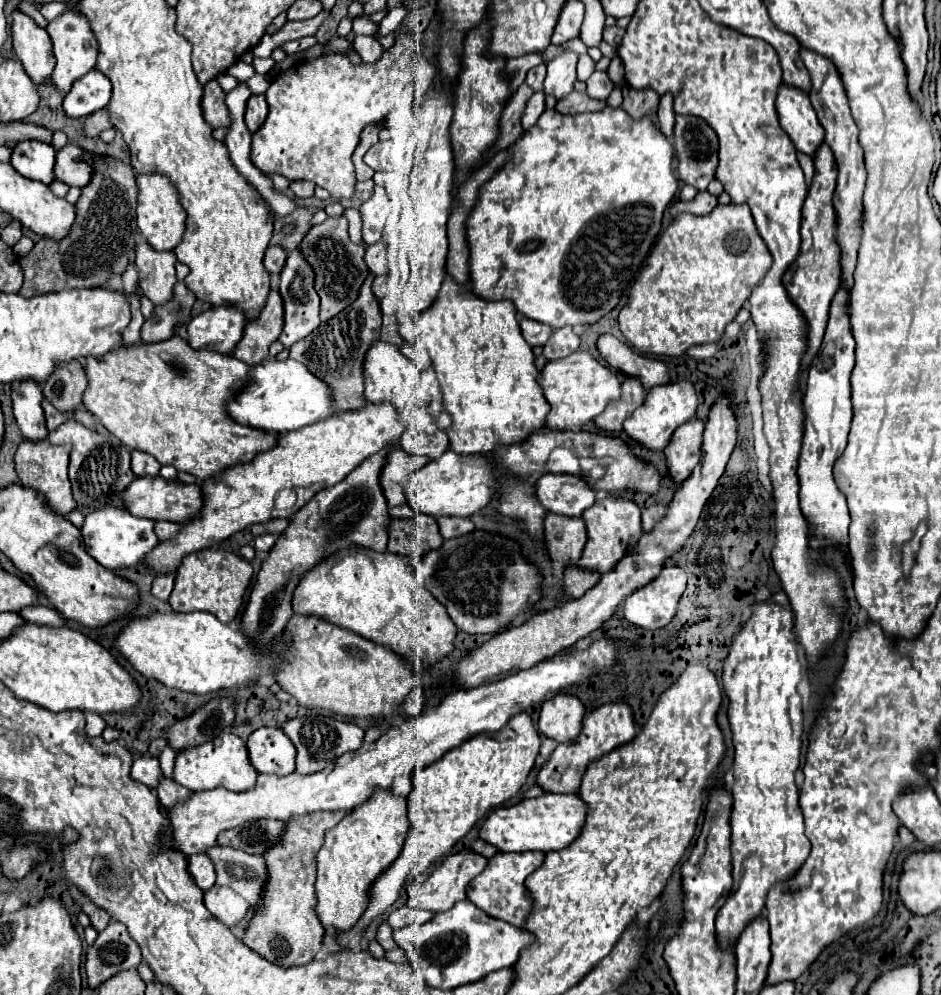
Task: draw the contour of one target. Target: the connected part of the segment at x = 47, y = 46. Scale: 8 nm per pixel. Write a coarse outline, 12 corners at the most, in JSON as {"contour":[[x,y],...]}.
{"contour":[[15,10],[13,50],[35,84],[55,66],[51,38]]}

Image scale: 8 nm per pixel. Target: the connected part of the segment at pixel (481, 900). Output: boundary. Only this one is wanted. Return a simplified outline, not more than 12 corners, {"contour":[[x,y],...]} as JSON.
{"contour":[[539,851],[497,852],[469,882],[467,900],[521,926],[533,908],[525,878]]}

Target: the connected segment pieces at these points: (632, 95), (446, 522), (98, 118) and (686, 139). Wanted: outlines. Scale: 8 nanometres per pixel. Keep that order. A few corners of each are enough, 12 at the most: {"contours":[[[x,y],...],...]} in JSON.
{"contours":[[[623,88],[621,108],[633,118],[655,118],[659,98],[653,90]],[[437,518],[445,540],[475,530],[469,518]],[[99,110],[83,124],[85,136],[99,136],[111,128],[109,112]],[[675,116],[683,184],[707,190],[717,134],[695,116]]]}

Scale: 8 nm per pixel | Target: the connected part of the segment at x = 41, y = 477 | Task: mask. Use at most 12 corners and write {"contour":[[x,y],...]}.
{"contour":[[23,438],[21,484],[61,514],[75,508],[67,478],[71,448]]}

